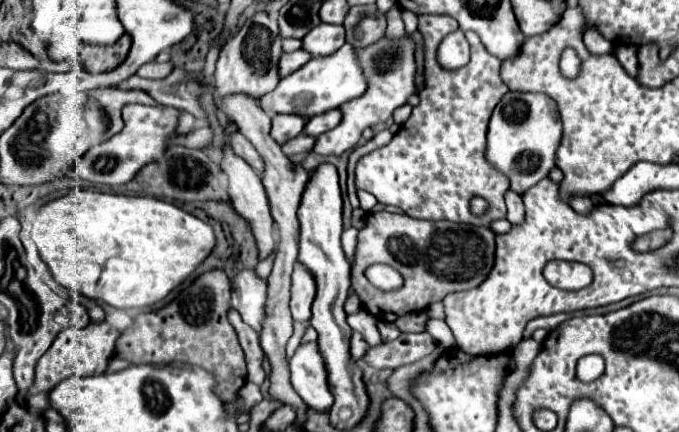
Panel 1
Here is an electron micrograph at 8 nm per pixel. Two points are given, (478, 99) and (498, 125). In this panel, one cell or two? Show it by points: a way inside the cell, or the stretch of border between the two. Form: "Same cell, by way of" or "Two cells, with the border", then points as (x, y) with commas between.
Two cells, with the border (510, 91), (501, 98), (501, 101), (493, 110), (492, 117), (490, 117), (488, 123), (486, 148), (484, 151), (485, 158), (509, 179), (510, 189)

